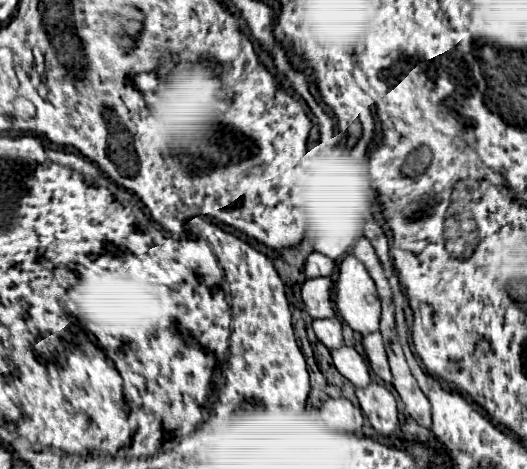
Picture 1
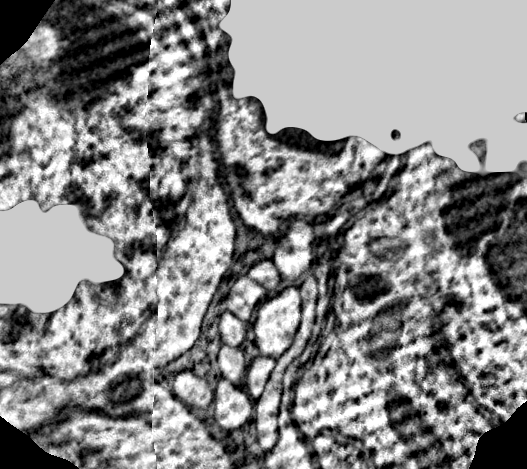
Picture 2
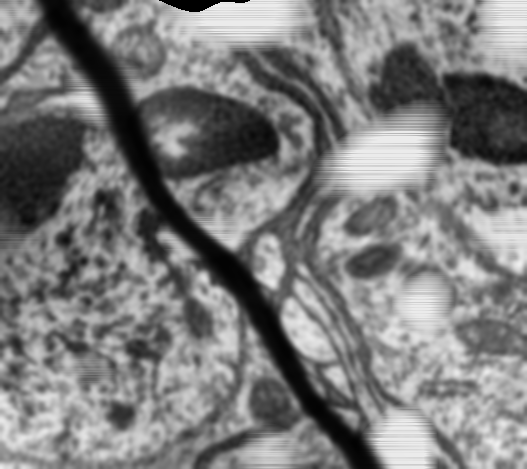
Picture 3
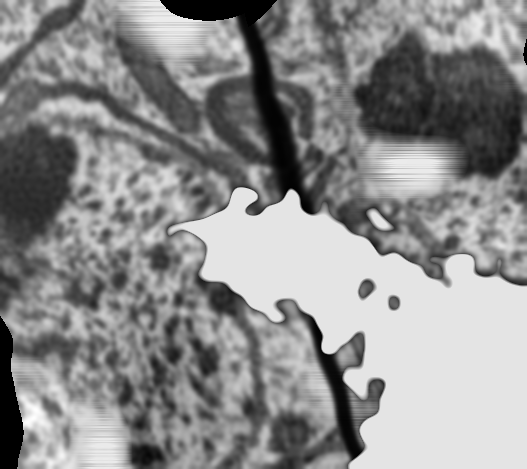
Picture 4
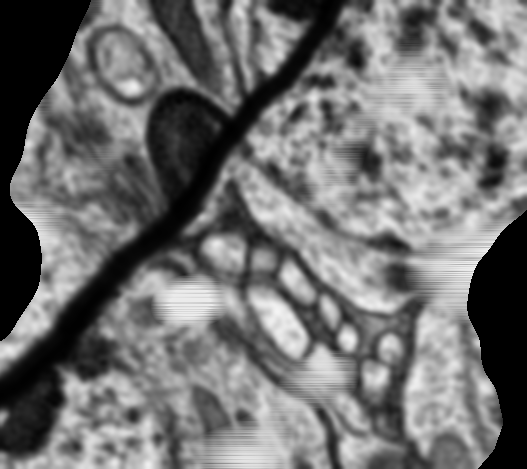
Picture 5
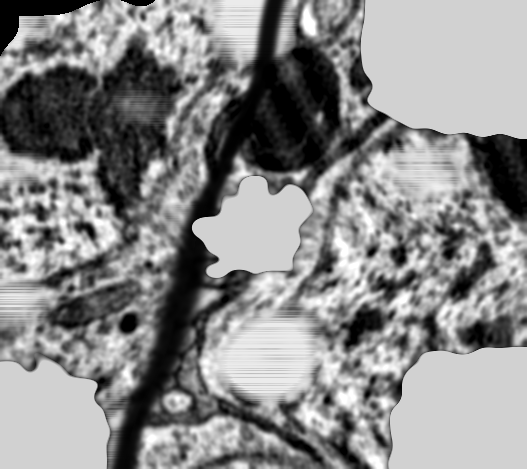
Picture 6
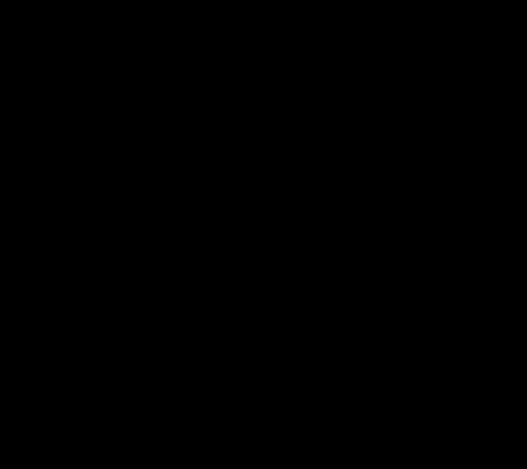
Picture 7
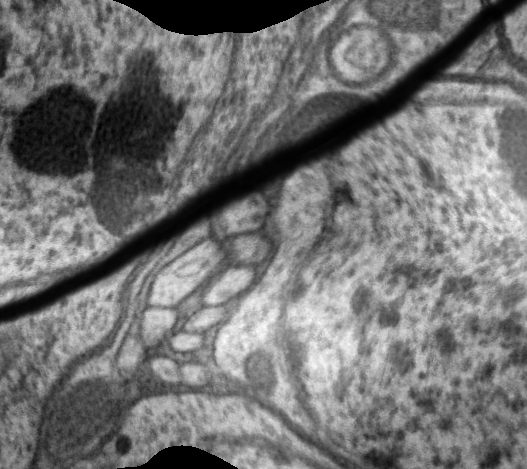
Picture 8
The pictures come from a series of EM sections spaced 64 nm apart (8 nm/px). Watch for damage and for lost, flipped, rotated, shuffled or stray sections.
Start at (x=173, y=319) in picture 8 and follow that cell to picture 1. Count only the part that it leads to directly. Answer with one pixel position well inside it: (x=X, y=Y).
(x=374, y=347)

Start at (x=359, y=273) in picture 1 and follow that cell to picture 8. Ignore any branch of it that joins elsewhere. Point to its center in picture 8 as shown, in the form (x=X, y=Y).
(x=175, y=283)

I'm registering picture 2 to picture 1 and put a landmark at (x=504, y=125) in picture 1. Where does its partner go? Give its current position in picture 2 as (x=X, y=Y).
(x=487, y=272)

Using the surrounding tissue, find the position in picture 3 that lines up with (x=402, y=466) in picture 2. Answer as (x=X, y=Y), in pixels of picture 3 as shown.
(x=507, y=373)

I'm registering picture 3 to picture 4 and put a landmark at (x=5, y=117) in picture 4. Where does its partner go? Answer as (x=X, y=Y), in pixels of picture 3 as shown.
(x=11, y=109)

